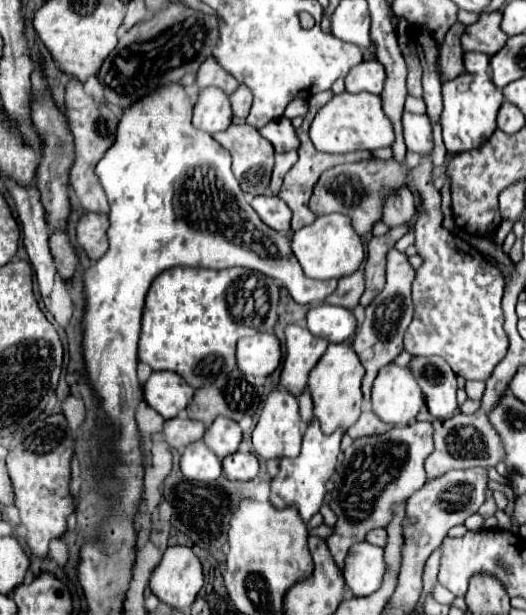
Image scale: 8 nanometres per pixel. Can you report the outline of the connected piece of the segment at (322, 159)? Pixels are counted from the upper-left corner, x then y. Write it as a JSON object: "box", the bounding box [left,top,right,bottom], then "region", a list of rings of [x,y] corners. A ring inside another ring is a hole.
{"box":[280,91,372,231],"region":[[[322,91],[322,93],[314,95],[314,97],[310,99],[310,111],[308,111],[308,115],[304,117],[302,127],[296,131],[298,137],[300,137],[298,161],[296,161],[294,167],[286,173],[286,177],[284,177],[284,185],[282,185],[282,189],[280,189],[280,199],[284,199],[286,205],[288,205],[288,207],[292,209],[292,213],[294,213],[294,217],[292,217],[292,231],[296,231],[296,229],[300,229],[300,227],[304,227],[304,225],[310,225],[310,223],[316,219],[316,215],[314,215],[314,213],[310,211],[310,207],[308,207],[308,201],[310,201],[310,197],[312,197],[312,189],[314,189],[318,177],[320,177],[326,169],[332,169],[334,165],[340,165],[340,163],[352,163],[352,161],[358,161],[358,159],[368,159],[368,157],[372,157],[370,151],[354,151],[354,153],[348,153],[348,155],[320,153],[320,151],[316,151],[314,145],[310,143],[310,137],[308,137],[310,121],[312,121],[314,115],[318,113],[318,109],[320,109],[322,105],[326,105],[326,103],[332,99],[332,95],[334,95],[332,91]]]}

